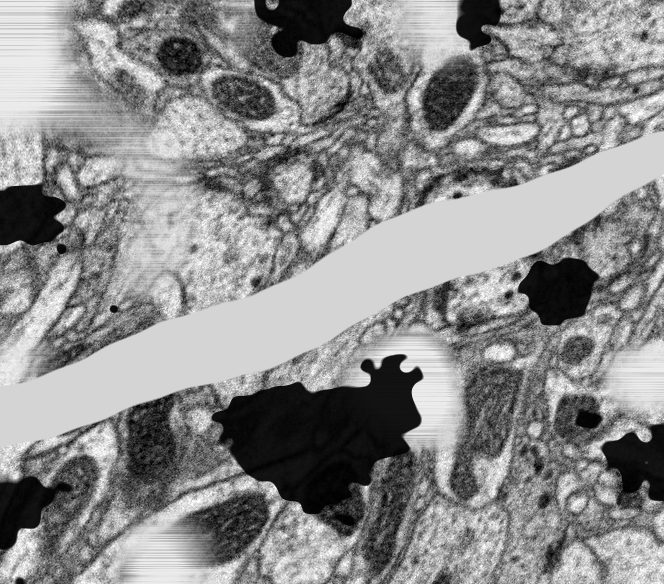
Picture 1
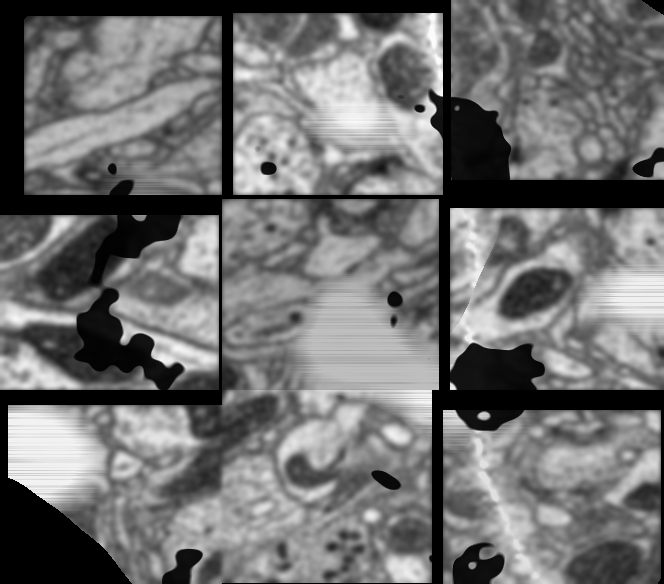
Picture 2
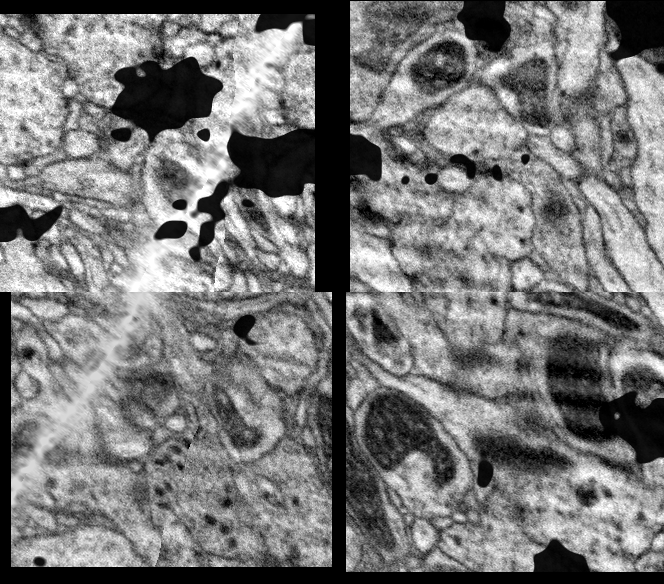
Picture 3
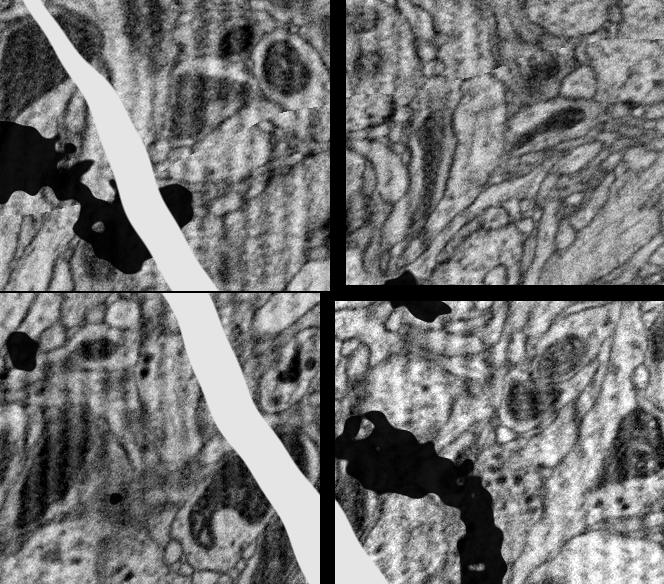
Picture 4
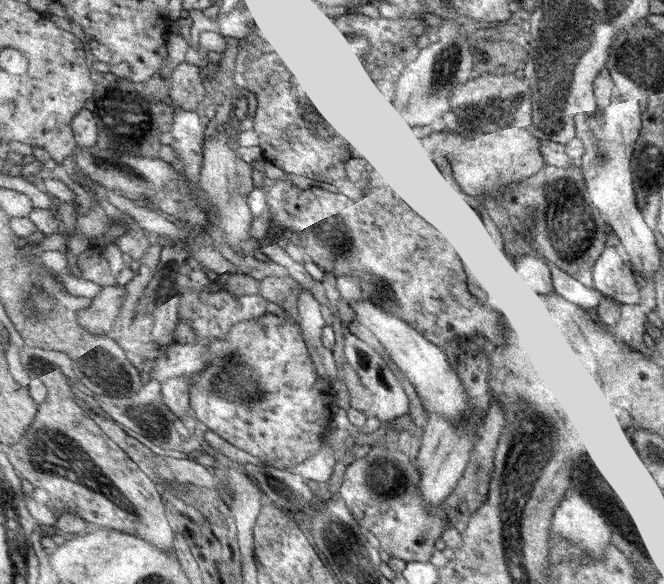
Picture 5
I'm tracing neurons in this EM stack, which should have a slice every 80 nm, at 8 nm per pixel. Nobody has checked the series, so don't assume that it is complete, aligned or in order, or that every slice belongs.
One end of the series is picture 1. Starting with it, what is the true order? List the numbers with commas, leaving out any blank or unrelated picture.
1, 2, 3, 4, 5

